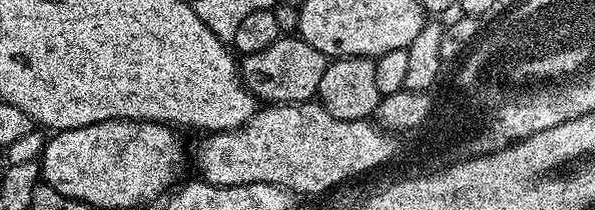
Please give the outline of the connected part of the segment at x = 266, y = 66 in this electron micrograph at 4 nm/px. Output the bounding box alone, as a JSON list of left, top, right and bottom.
[240,36,328,104]

